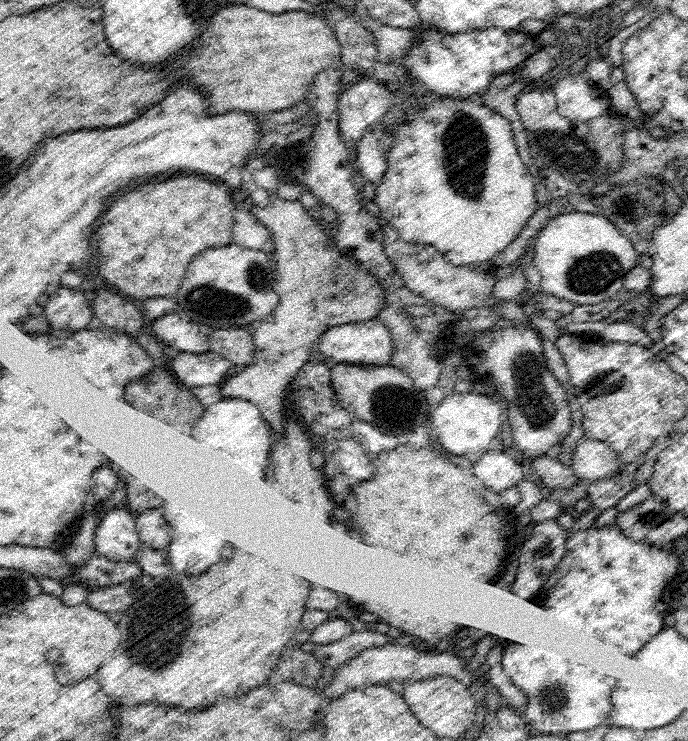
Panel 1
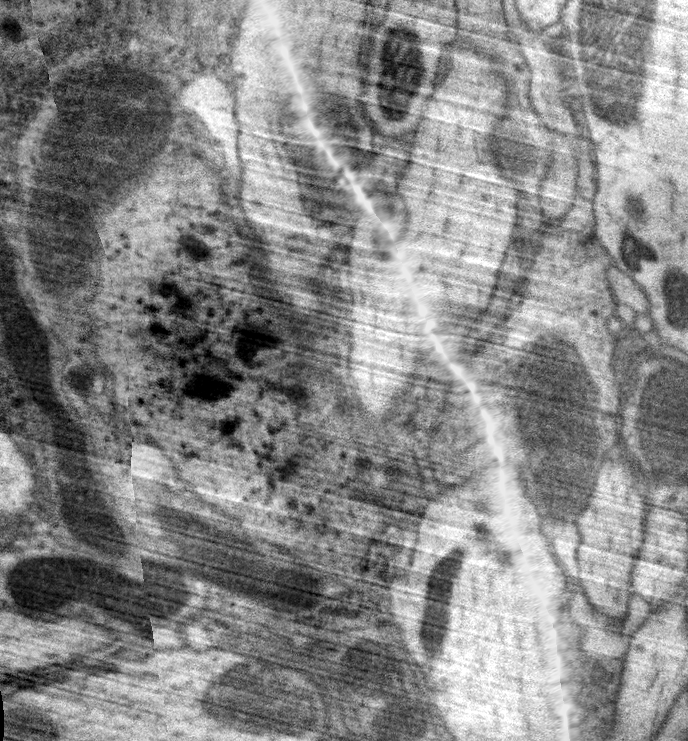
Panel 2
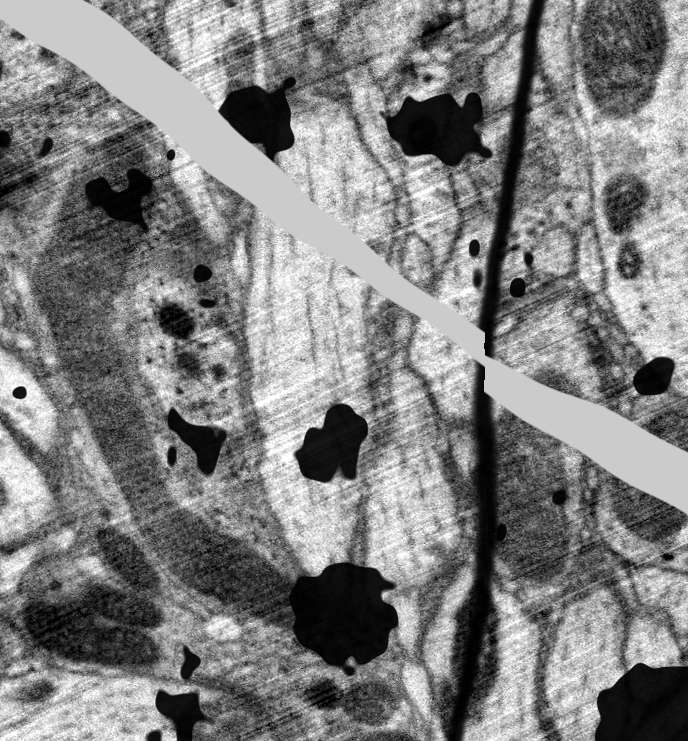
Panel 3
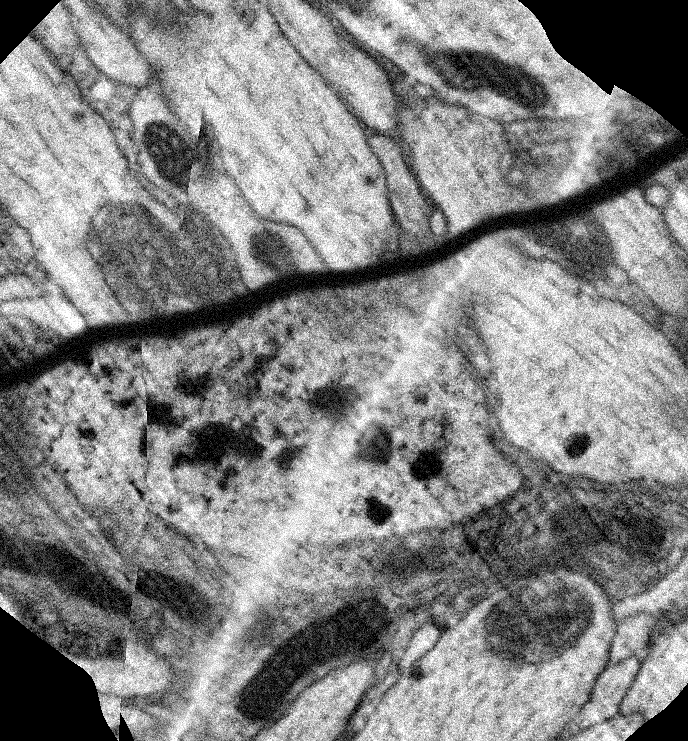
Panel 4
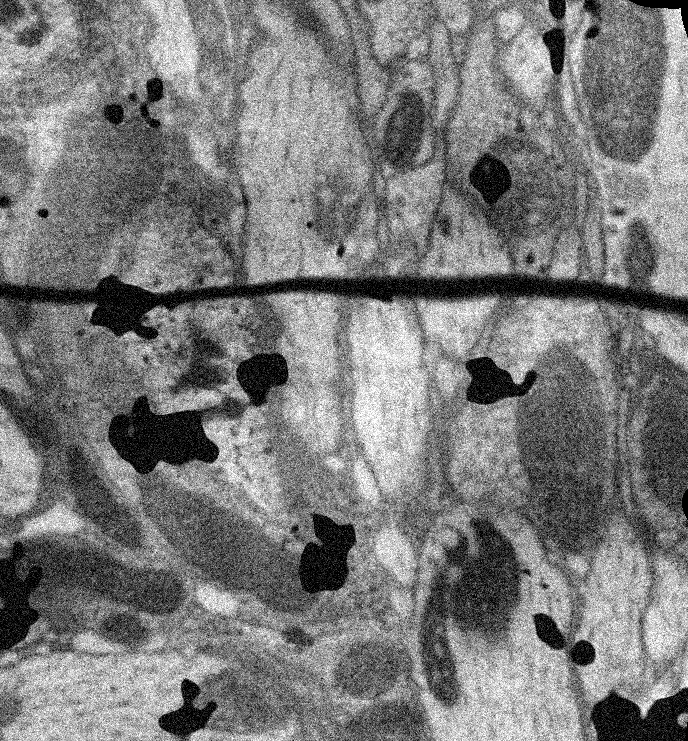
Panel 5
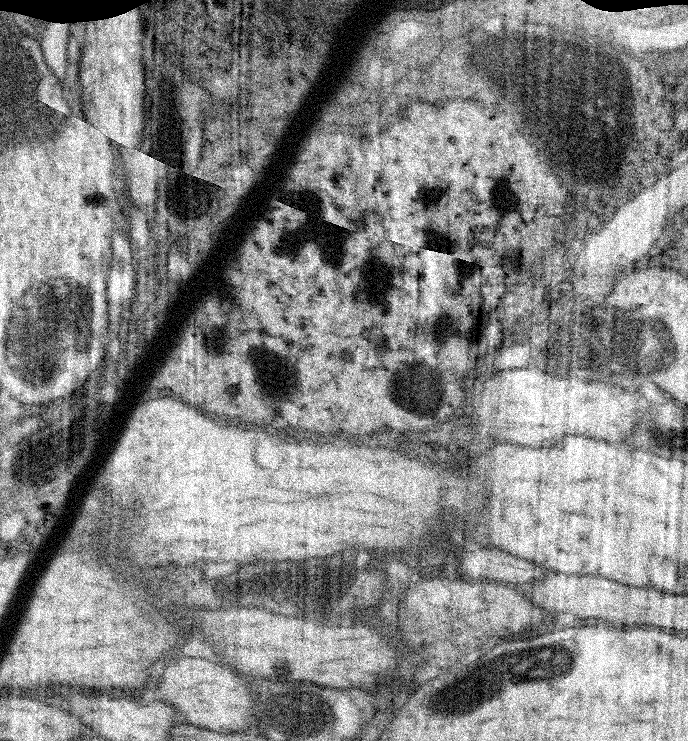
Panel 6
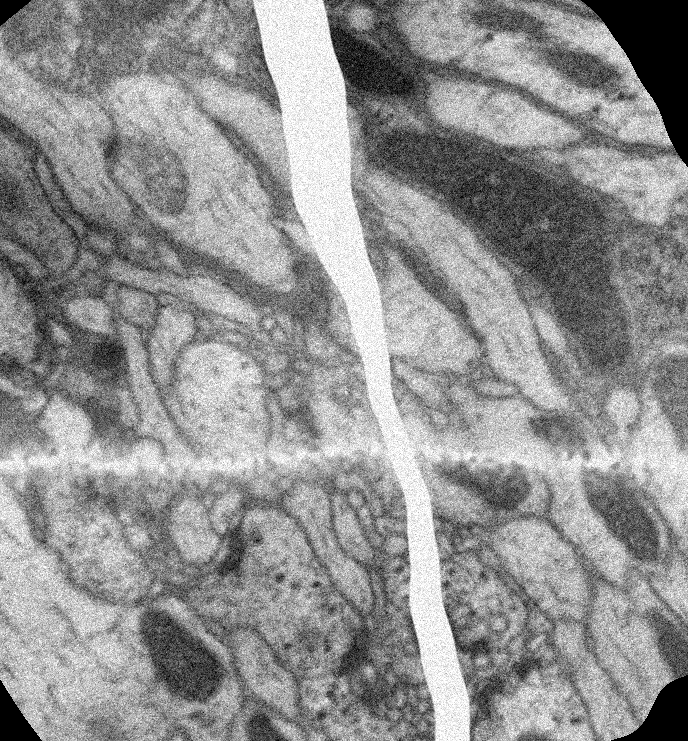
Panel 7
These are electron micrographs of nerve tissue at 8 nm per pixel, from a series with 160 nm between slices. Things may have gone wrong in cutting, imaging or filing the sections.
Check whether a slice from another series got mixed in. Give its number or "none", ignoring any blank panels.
1

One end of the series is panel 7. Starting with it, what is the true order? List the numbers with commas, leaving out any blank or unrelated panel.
7, 3, 5, 2, 4, 6

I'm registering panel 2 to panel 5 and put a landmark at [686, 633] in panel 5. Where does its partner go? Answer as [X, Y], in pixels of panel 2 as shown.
[680, 615]

